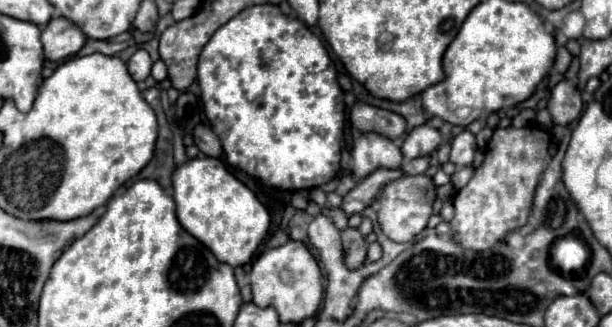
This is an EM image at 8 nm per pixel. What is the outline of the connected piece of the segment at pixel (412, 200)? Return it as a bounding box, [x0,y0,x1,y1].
[378,175,436,243]

